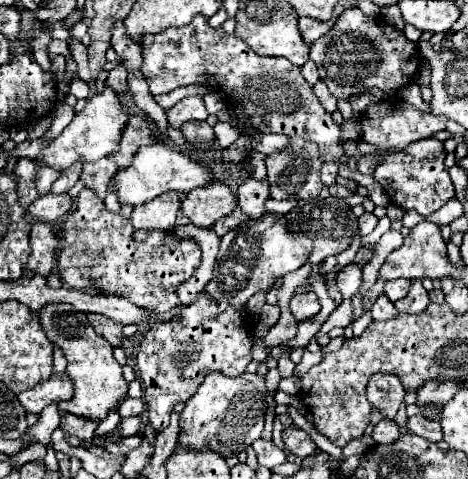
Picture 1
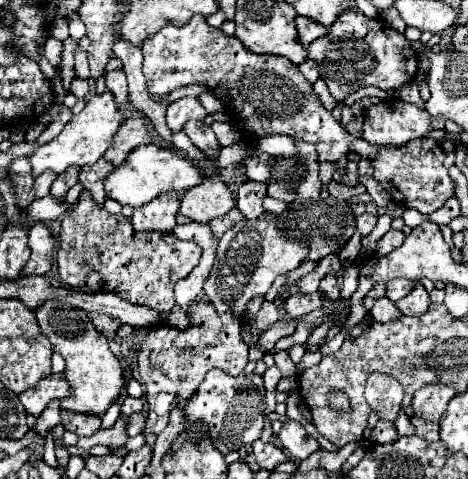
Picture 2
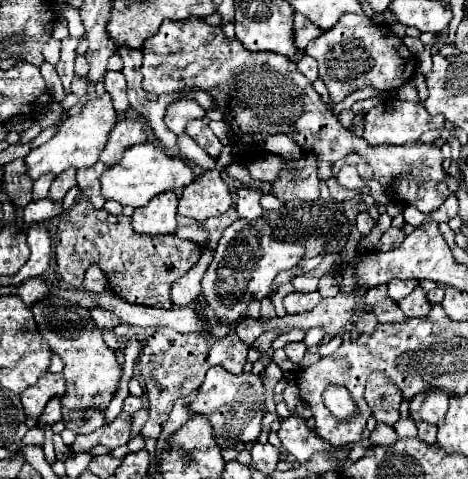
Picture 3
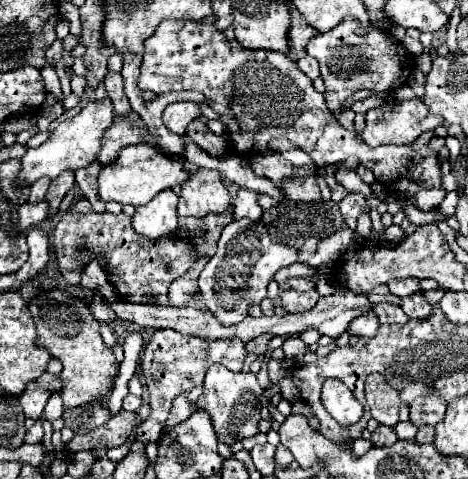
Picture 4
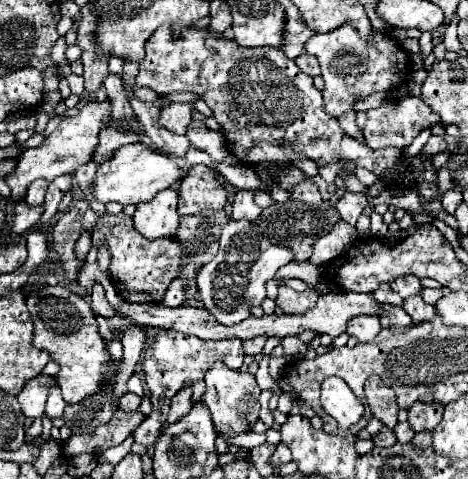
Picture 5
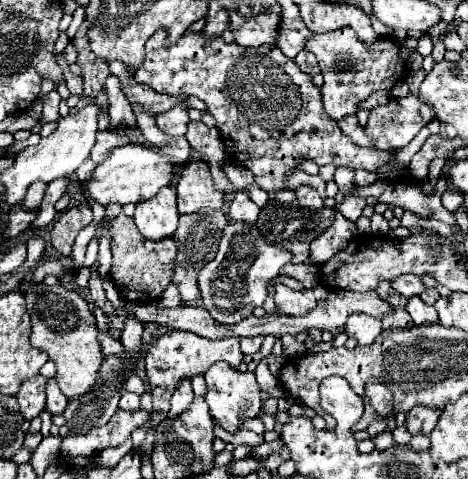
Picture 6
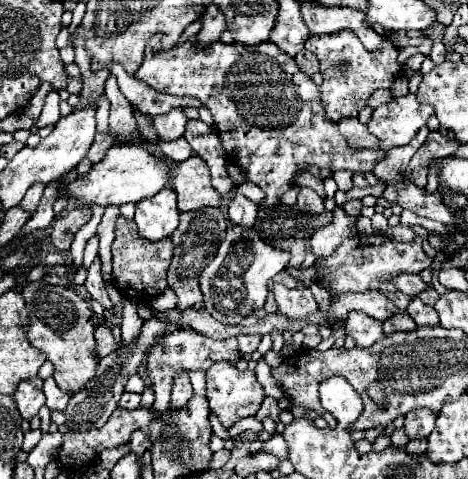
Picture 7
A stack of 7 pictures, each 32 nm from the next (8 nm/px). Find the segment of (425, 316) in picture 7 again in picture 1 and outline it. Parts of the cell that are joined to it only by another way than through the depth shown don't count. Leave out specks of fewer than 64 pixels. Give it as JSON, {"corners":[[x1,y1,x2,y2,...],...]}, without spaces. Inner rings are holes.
{"corners":[[412,280,410,292,402,300,398,300,394,306,398,308,398,312,404,312,404,314,420,314,428,304,430,300,428,300,428,292,422,286,422,280]]}

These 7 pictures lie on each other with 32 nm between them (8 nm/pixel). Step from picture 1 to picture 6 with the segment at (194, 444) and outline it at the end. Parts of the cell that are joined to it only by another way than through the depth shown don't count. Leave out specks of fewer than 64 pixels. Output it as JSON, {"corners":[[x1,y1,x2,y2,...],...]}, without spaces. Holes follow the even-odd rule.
{"corners":[[216,362,216,364,212,364,212,368,208,368,204,378,206,378,206,386,208,386,208,392,206,392,204,398,206,398,208,406,210,406,210,414,220,422,220,426,224,430,234,434,238,424,244,418,258,416,260,406,262,406,262,390,260,390,260,386,256,382,254,372,250,372,250,370,240,372,240,370,228,366,224,362]]}

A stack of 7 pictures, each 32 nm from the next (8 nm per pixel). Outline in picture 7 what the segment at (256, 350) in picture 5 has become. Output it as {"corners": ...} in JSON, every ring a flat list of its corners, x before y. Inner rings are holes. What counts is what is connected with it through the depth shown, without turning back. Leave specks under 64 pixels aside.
{"corners":[[240,334,240,336,236,338,236,340,238,340,240,354,242,354,242,356,244,356,244,354,252,354,252,352,258,348,260,338,262,338,262,336,258,336,258,334]]}

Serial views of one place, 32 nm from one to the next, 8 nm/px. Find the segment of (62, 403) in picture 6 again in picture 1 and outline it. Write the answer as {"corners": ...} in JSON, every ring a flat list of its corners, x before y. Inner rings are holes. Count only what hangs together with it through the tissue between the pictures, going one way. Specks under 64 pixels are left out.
{"corners":[[50,404,42,410,42,414,38,416,38,422,34,426,28,426,28,432,24,434,24,438,28,442,40,442,40,444,48,444,50,436,54,432,54,428,58,428,60,424,60,412,58,412,58,404]]}

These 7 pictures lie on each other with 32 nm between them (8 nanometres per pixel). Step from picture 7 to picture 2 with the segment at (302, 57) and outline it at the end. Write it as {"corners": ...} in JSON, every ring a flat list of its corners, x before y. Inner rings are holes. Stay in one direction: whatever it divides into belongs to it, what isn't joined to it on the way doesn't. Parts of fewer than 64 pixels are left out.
{"corners":[[306,58,304,64,300,64,300,72,306,76,306,80,310,84,314,84,318,80,318,64,312,58]]}

